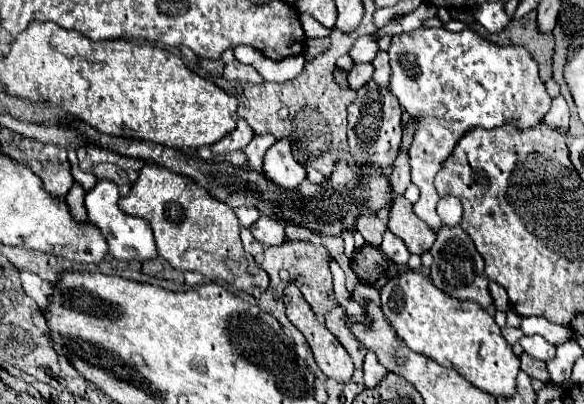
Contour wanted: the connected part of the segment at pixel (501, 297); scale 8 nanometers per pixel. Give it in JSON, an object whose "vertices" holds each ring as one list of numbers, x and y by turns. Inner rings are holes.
{"vertices":[[489,282,489,292,491,292,491,298,493,298,493,304,497,310,507,310,509,308,509,298,507,298,507,292,495,284,495,282]]}

